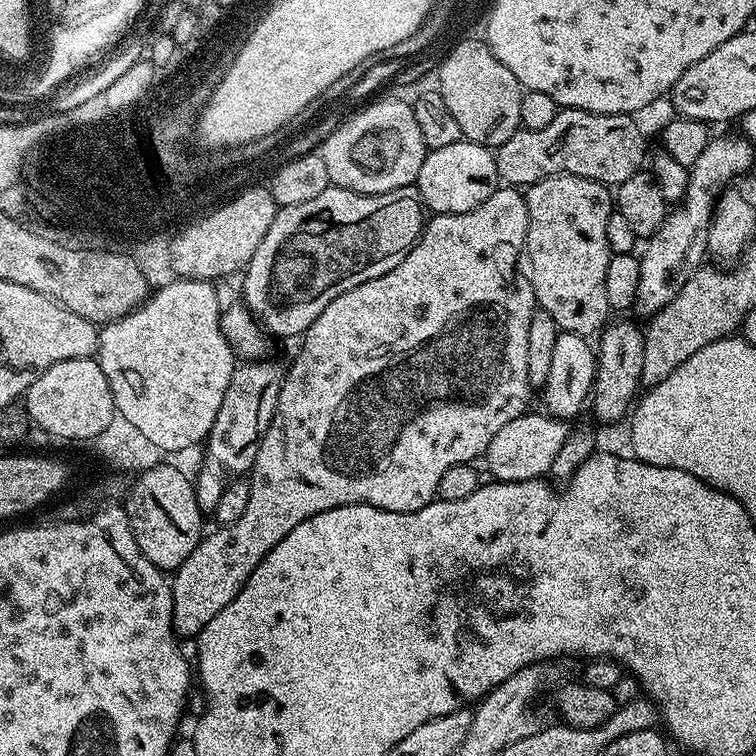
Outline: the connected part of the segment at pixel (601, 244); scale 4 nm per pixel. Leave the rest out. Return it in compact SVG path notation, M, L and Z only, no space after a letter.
M547 176L537 184L527 185L524 201L528 211L528 233L524 243L526 271L532 281L537 305L554 318L561 332L573 332L585 338L595 337L610 320L606 298L606 266L610 255L606 222L614 211L614 196L609 185L581 176Z

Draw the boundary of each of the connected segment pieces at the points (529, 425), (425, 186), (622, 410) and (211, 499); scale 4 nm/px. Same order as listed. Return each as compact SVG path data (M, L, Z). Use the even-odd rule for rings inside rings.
M523 412L521 416L514 418L514 422L506 422L506 426L502 426L498 434L494 434L494 442L490 442L486 453L493 481L526 482L547 477L551 473L554 457L558 450L562 450L562 444L566 442L570 428L565 421L540 412Z
M462 138L458 142L450 142L450 146L425 151L422 170L418 170L414 187L429 213L462 214L482 206L500 183L495 151Z
M612 322L599 333L599 340L600 348L598 344L596 357L596 380L592 383L590 408L596 411L598 419L612 424L615 420L622 419L624 415L624 419L629 415L630 409L641 391L644 333L639 327L636 329L632 324Z
M261 358L255 362L237 363L235 370L230 374L230 386L226 386L226 394L222 397L222 406L218 406L218 418L214 418L214 426L210 426L208 439L203 445L203 448L205 447L204 461L200 464L200 473L194 476L196 501L201 513L215 513L218 498L222 498L230 481L251 473L254 462L258 458L258 446L262 446L262 438L274 418L274 410L278 406L278 394L284 381L285 371L283 363L275 364L272 358Z

